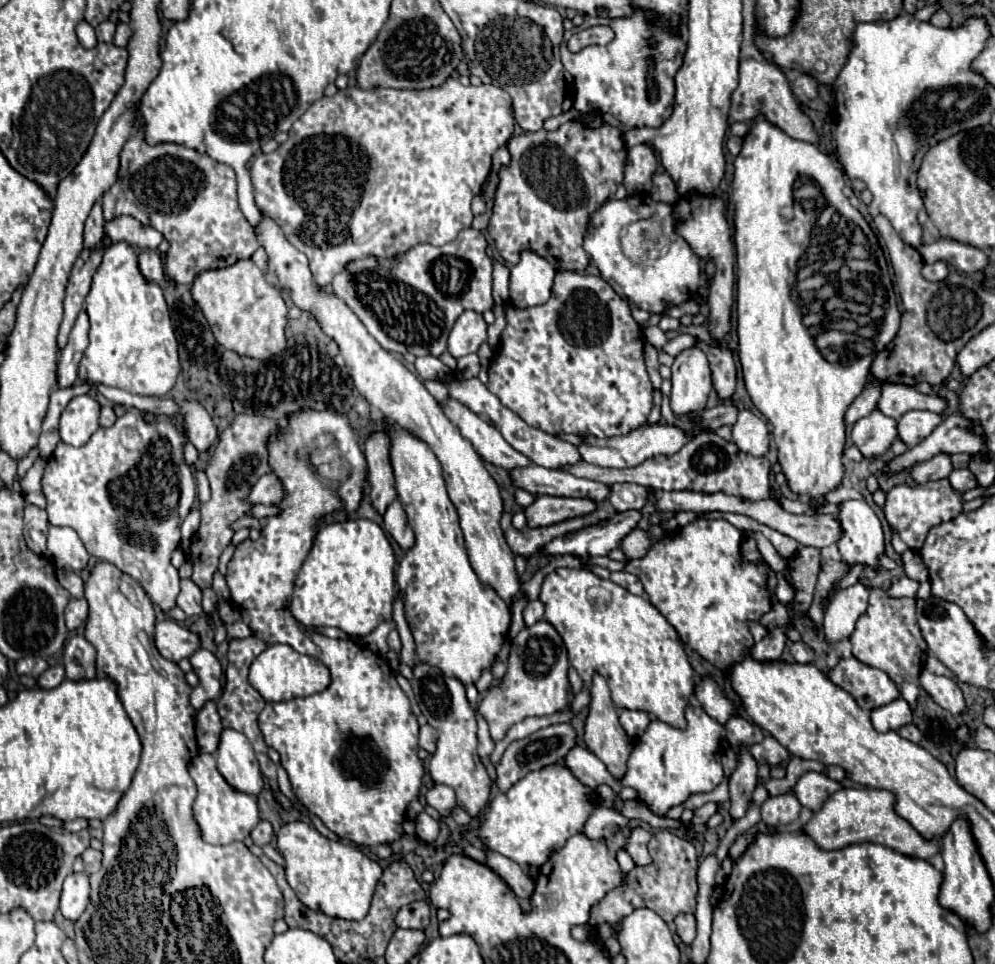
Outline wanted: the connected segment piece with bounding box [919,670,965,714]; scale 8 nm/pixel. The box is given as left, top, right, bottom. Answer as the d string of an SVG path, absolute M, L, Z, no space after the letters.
M927 670L921 672L919 676L919 686L925 688L929 692L929 696L945 710L949 710L951 714L961 714L965 710L965 700L963 700L963 692L957 686L955 680L945 678L945 676L935 676Z

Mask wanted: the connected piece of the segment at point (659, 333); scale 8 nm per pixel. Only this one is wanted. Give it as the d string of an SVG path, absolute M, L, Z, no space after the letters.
M659 326L643 328L643 336L645 336L645 342L651 344L653 348L657 348L657 350L661 350L667 344L667 336L665 336L665 332Z

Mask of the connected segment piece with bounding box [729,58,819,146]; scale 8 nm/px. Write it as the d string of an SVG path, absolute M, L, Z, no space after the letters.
M753 58L743 60L739 66L739 86L735 88L731 96L731 112L729 118L731 122L749 122L755 116L765 114L769 122L779 126L785 134L789 134L795 140L809 142L809 144L819 144L819 134L813 128L811 118L799 108L799 102L795 100L795 94L791 92L791 86L783 72L769 64L769 62L757 62Z

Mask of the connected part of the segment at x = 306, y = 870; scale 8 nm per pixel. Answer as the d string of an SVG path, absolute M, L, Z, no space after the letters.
M295 820L283 824L277 834L277 850L285 858L287 882L297 898L311 910L331 918L361 920L365 918L375 886L383 874L381 866L361 854L355 846L327 840L311 824Z

